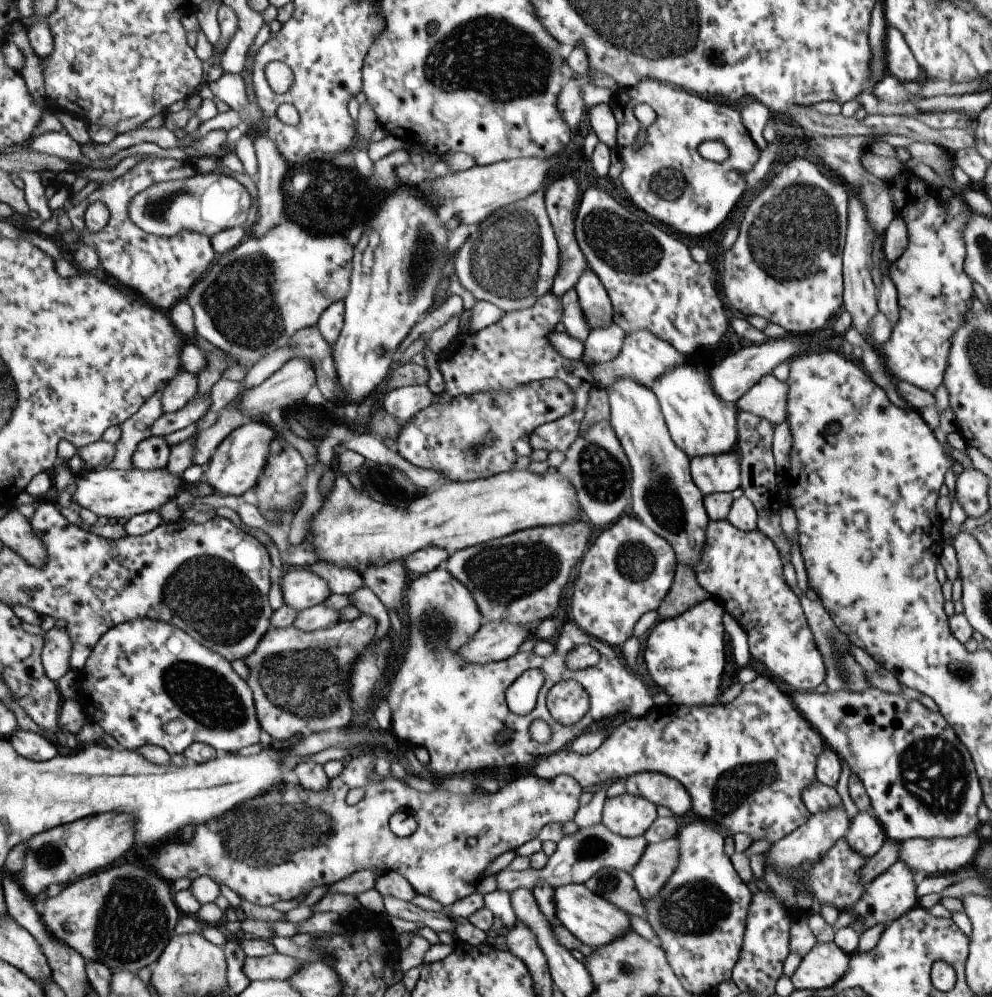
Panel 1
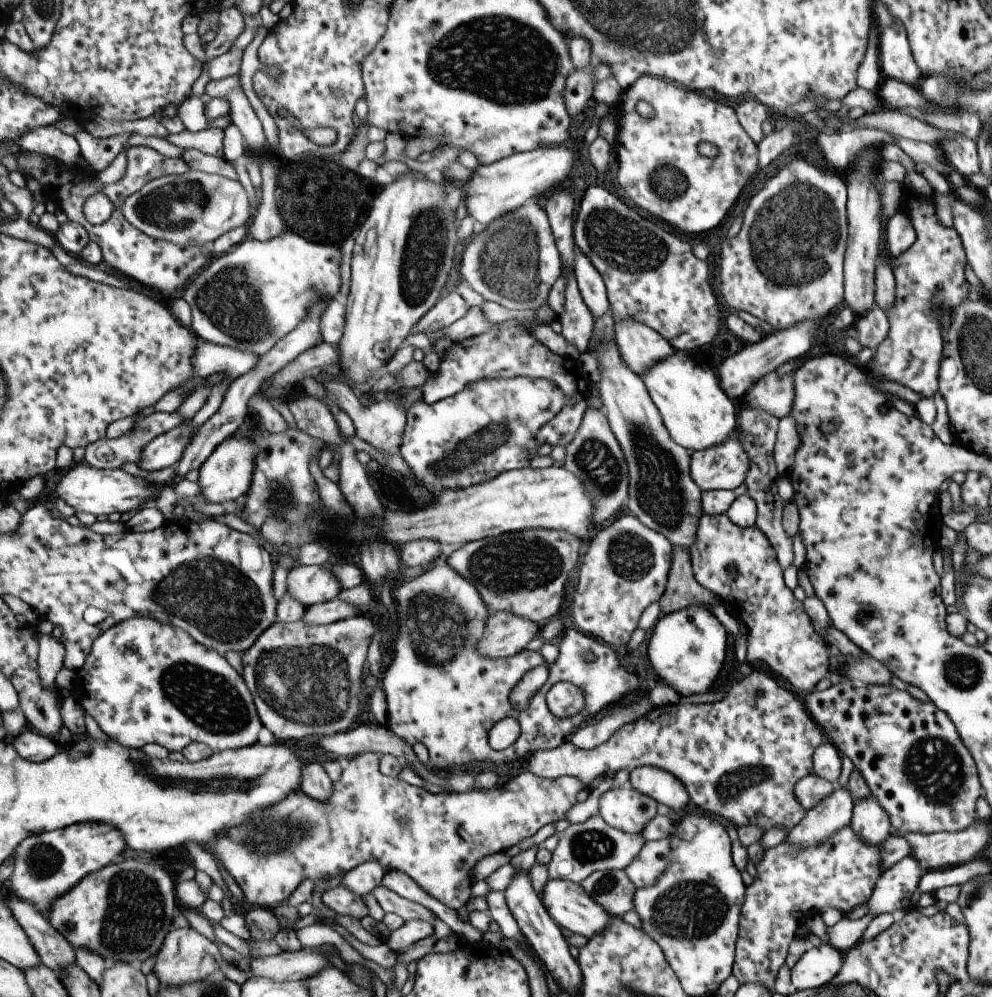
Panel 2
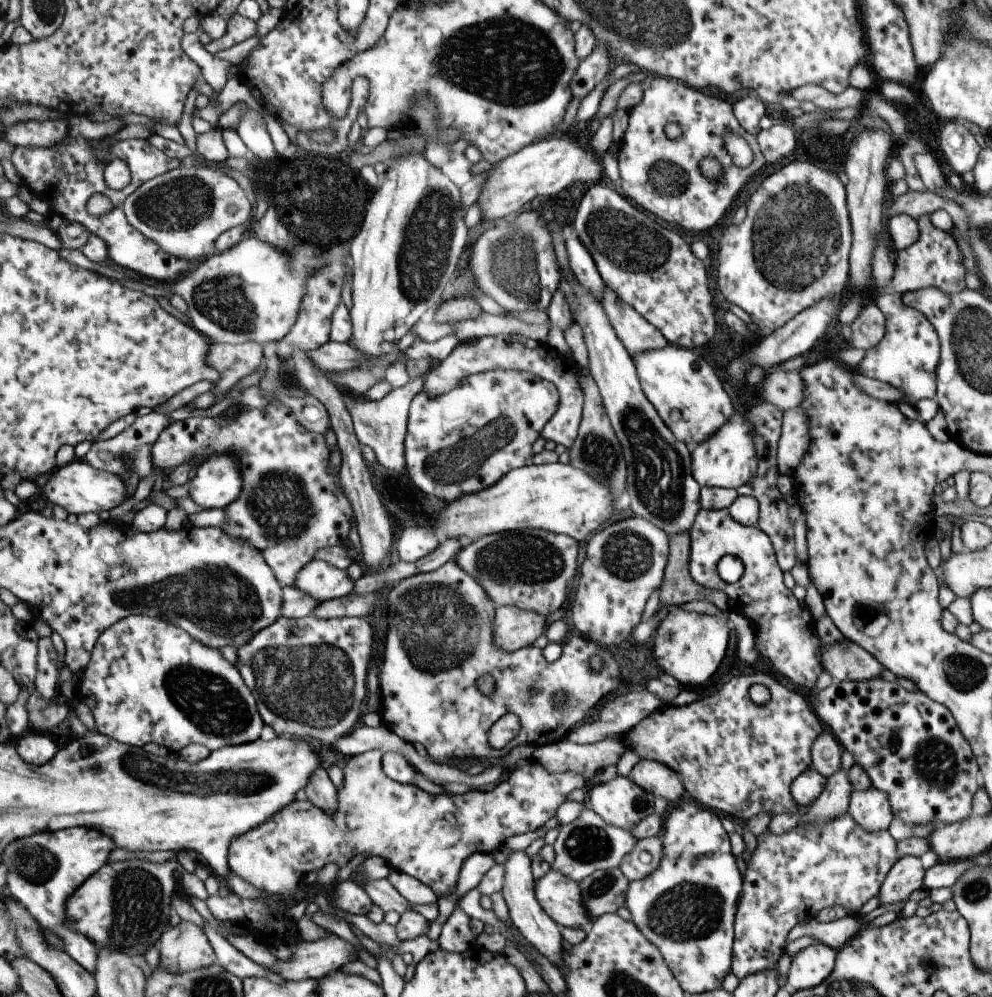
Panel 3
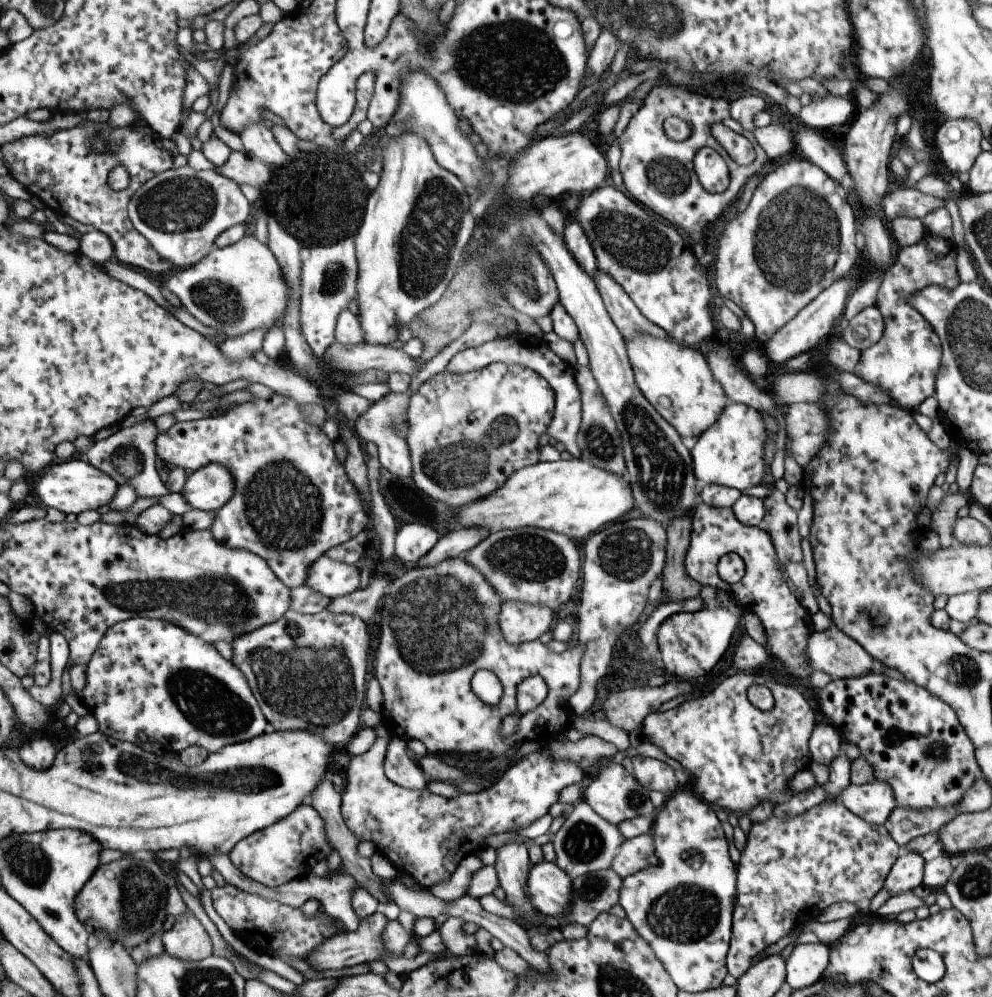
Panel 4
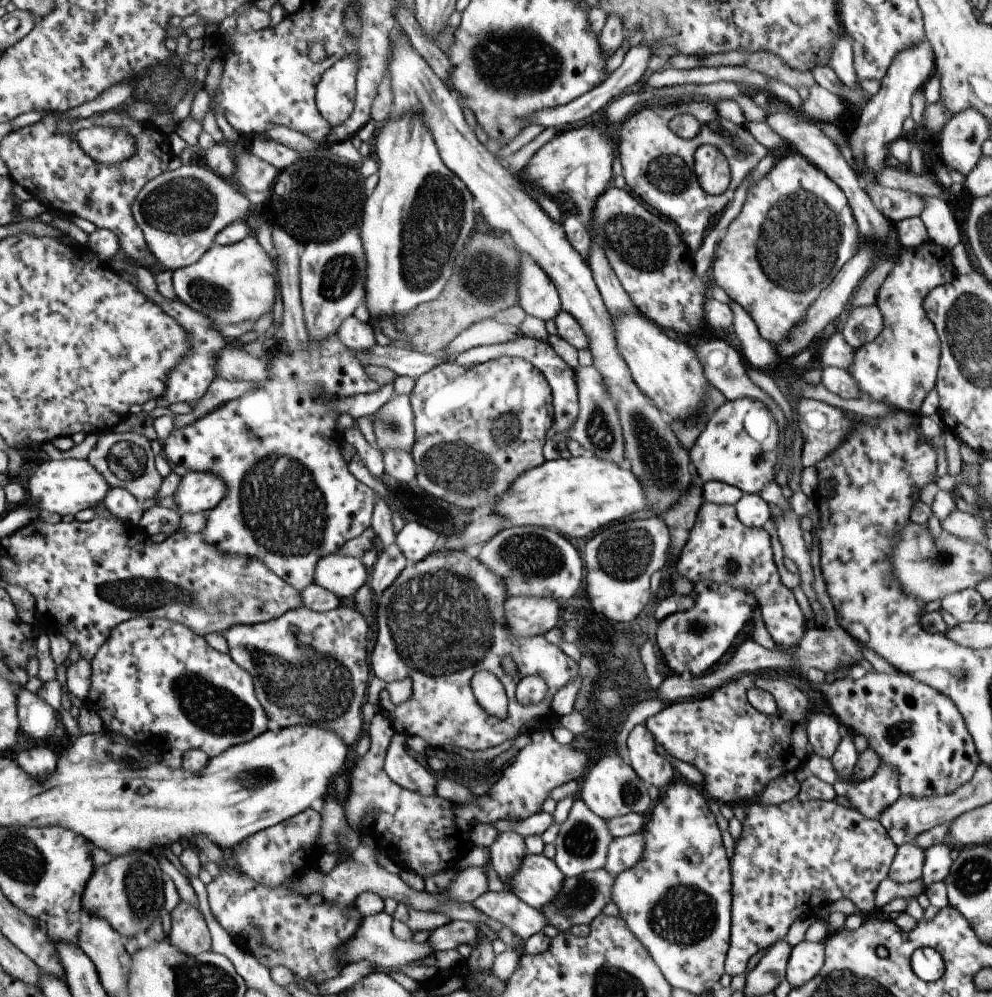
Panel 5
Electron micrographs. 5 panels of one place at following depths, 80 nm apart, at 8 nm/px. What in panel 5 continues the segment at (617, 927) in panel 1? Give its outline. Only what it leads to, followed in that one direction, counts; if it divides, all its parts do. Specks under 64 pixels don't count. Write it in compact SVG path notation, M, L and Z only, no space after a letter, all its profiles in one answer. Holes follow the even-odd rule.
M526 853L518 871L508 881L509 891L520 901L540 910L559 894L564 878L553 860L542 854Z

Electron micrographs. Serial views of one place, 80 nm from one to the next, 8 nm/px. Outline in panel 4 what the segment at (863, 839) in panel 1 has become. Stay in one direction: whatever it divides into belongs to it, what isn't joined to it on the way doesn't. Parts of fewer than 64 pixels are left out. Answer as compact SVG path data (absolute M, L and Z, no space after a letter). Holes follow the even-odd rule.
M874 780L864 785L849 785L841 791L839 802L870 825L883 825L888 814L895 808L889 785Z

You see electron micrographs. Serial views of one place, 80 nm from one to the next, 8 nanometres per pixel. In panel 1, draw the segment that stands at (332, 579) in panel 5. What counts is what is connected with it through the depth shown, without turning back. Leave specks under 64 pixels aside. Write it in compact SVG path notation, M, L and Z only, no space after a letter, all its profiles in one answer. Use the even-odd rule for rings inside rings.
M292 568L280 580L284 604L302 611L323 605L333 594L328 582L311 569Z

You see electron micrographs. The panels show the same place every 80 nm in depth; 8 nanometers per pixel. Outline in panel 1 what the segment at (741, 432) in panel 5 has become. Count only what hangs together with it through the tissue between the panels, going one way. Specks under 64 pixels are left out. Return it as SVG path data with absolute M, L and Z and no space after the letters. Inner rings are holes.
M736 450L719 456L693 457L689 459L688 469L693 484L703 496L733 492L740 483L740 466Z

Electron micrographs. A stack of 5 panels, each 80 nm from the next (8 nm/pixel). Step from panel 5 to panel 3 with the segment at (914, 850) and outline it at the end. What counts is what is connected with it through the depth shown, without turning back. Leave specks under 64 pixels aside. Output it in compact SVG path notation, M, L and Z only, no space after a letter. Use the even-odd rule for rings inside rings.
M905 855L899 857L887 871L876 897L879 905L892 905L906 901L913 890L922 886L925 870L919 857Z

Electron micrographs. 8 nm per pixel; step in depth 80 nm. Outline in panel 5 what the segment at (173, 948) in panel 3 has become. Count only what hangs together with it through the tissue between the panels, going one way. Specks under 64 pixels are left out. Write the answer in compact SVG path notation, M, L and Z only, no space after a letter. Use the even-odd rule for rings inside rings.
M181 901L171 913L172 928L167 935L171 944L191 956L212 950L212 932L196 905Z

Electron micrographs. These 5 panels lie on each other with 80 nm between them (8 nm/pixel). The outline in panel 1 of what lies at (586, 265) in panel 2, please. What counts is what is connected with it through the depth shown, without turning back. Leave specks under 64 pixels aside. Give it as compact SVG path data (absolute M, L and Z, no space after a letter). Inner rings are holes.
M587 266L574 284L581 314L590 330L605 328L612 323L612 306L600 280Z

